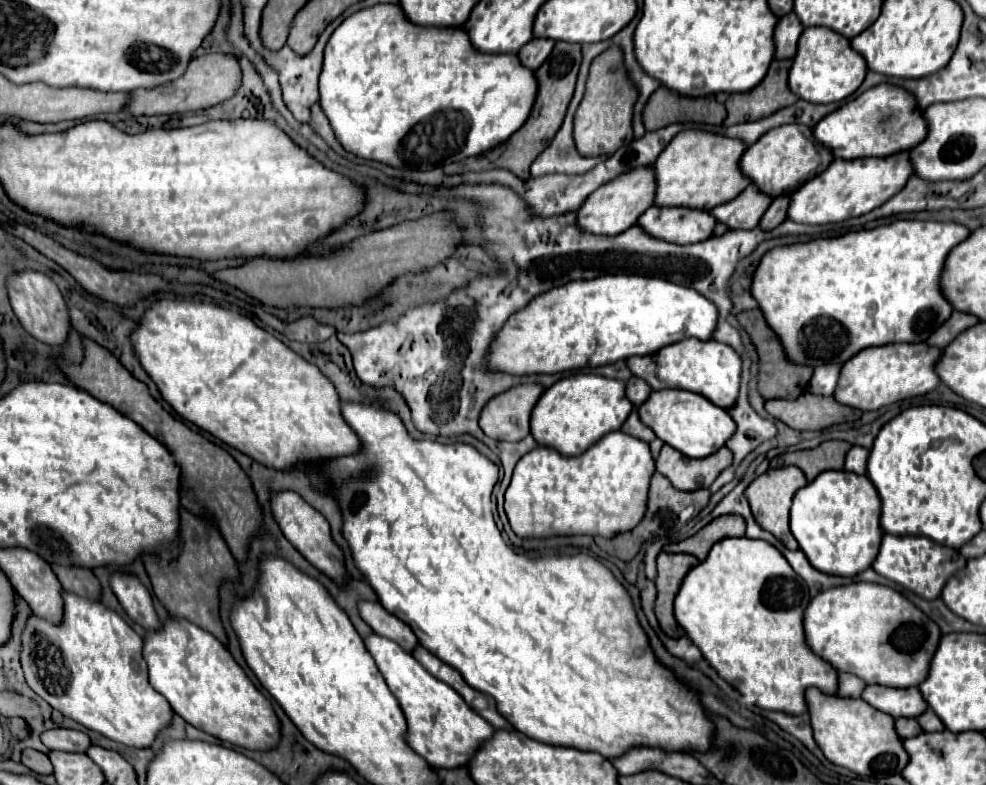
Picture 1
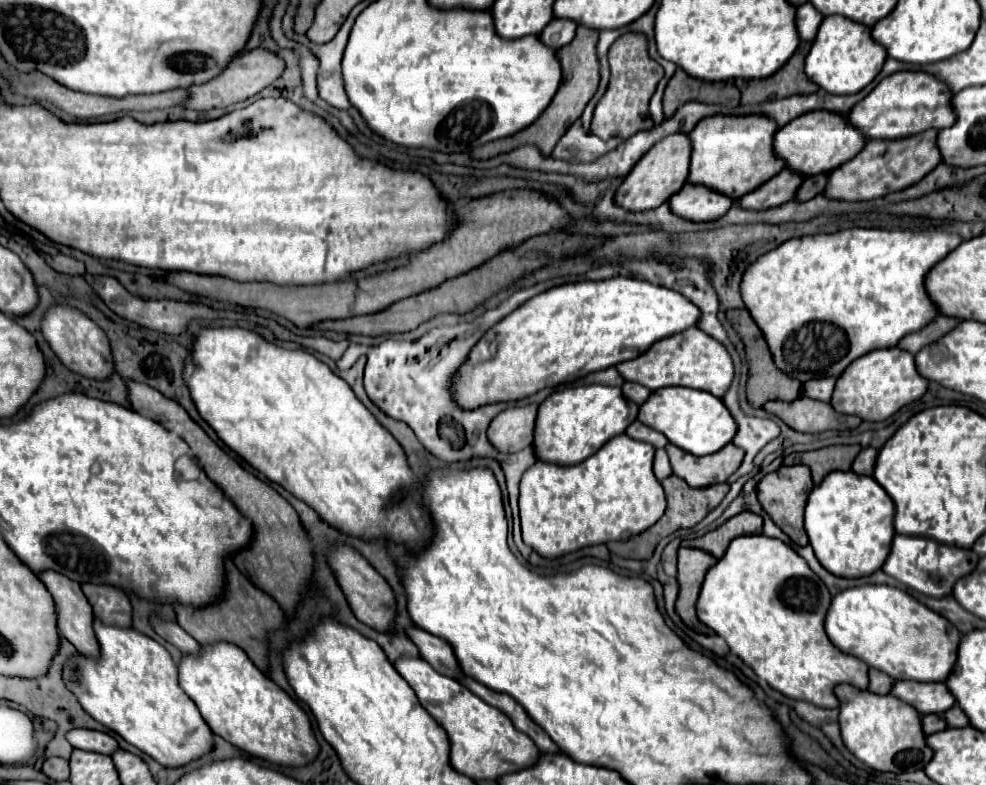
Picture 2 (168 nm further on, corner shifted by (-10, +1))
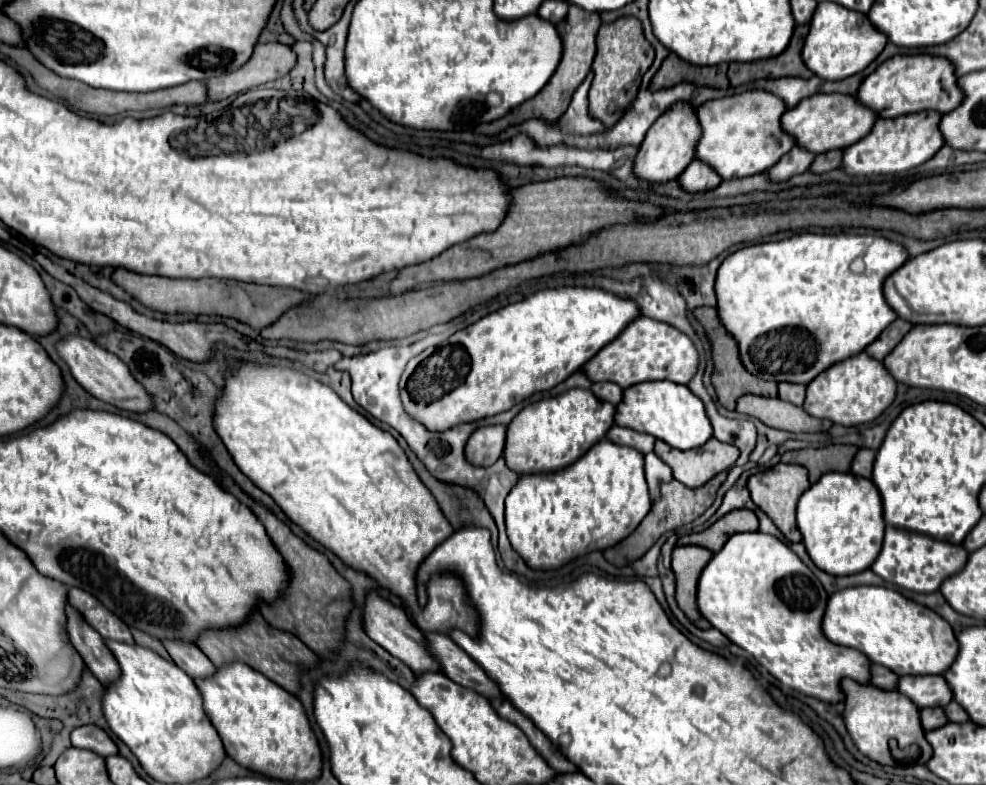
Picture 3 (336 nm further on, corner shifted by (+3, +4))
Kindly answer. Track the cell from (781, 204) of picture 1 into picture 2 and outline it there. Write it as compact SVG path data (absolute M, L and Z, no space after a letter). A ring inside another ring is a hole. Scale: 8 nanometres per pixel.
M817 174L817 176L805 178L803 184L799 186L795 198L797 198L797 200L809 200L809 198L821 194L823 188L825 188L825 184L827 184L827 176L829 176L829 174Z

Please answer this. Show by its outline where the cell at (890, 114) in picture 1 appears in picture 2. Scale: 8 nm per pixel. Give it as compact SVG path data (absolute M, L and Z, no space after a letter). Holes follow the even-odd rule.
M901 70L883 78L855 108L849 112L849 122L857 126L867 140L895 140L907 138L929 128L949 128L955 124L955 112L951 112L951 96L947 84L939 84L935 76L927 72Z

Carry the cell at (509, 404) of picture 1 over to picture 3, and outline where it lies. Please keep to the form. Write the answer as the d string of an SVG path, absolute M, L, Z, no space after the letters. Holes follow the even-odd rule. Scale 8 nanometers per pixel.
M506 425L478 427L466 443L466 459L474 465L492 465L502 457L506 445Z

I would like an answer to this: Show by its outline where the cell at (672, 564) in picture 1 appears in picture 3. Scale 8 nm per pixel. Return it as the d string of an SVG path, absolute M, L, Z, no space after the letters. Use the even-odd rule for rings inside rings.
M674 547L672 571L676 577L676 603L684 615L698 627L708 627L696 607L696 583L700 571L712 559L712 551L702 547Z

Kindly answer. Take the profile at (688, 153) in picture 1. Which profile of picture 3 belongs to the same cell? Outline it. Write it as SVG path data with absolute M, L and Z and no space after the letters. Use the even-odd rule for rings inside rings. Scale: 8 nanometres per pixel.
M760 89L706 101L696 111L702 127L702 135L694 151L696 159L712 167L724 181L768 171L784 153L794 147L794 139L780 129L780 117L784 111L786 105L776 95Z

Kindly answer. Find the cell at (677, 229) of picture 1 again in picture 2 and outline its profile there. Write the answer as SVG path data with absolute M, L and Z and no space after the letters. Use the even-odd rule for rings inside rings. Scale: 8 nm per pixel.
M685 184L675 196L669 200L671 210L687 220L707 222L723 216L733 200L723 196L721 192L711 192L711 188L699 188L697 184Z

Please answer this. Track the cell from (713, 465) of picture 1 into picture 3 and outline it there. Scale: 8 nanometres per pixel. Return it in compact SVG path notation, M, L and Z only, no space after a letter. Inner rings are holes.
M710 439L706 445L692 451L678 451L664 441L656 441L654 453L672 469L674 479L686 487L702 487L716 473L726 471L738 459L738 447Z

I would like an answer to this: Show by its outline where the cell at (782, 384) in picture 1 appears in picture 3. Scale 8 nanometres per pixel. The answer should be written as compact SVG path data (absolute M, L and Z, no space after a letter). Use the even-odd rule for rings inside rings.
M698 307L694 309L694 315L698 317L698 321L704 325L710 341L712 341L712 357L714 357L714 377L712 383L716 387L718 393L718 401L728 409L734 411L736 409L736 401L742 395L754 393L754 395L762 395L762 397L778 397L778 383L776 381L764 381L752 373L746 371L746 367L740 361L740 351L738 351L738 343L736 339L728 333L728 329L722 325L716 307Z

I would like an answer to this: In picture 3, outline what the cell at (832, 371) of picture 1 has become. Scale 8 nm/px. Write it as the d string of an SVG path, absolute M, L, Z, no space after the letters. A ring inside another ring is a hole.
M780 383L778 385L778 397L784 401L790 401L794 405L802 405L806 397L806 385L800 383Z

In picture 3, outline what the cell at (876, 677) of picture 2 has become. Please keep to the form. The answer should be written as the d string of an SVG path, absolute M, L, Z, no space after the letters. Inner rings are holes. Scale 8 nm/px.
M872 665L870 673L872 673L870 685L878 687L878 689L894 689L894 685L898 681L896 673L890 673L890 669L886 669L882 665Z

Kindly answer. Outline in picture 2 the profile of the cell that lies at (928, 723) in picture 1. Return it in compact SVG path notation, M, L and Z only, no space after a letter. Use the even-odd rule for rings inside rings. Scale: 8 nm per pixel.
M957 704L951 710L945 712L945 718L947 718L947 724L953 726L953 728L959 728L959 726L967 726L969 724L967 716L961 712L961 708Z

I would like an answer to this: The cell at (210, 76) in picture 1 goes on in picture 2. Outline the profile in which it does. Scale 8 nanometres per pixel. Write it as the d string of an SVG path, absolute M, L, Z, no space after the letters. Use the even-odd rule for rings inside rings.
M255 48L255 50L249 50L245 52L243 56L235 58L227 70L223 74L219 74L217 78L205 82L205 84L199 84L199 86L193 86L189 88L191 96L189 100L185 102L187 108L191 110L211 110L211 108L227 108L235 102L243 102L251 96L255 96L257 92L261 92L263 88L267 88L269 84L273 84L285 70L285 62L271 50L265 50L265 48Z

